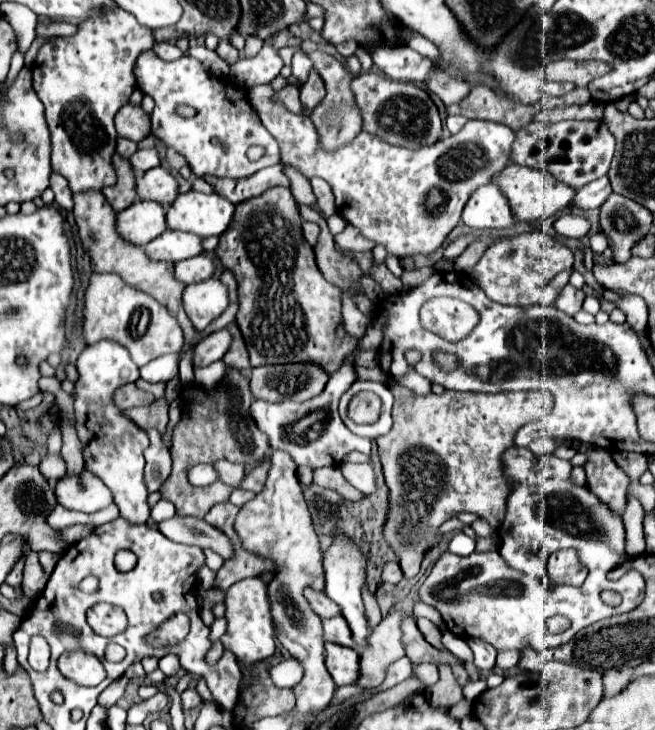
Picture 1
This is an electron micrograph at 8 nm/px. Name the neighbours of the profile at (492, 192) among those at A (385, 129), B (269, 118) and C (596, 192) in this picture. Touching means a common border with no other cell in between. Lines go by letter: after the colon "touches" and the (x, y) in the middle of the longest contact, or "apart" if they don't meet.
A: apart
B: touches (477, 188)
C: apart

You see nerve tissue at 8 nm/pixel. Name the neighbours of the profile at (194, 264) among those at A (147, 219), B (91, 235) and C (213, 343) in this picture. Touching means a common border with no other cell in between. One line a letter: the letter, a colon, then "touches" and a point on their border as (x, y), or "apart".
A: apart
B: touches (176, 277)
C: apart

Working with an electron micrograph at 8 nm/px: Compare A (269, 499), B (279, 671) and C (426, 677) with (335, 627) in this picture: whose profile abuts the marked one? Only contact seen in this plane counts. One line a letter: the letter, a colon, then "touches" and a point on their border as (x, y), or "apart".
A: touches (323, 630)
B: apart
C: apart

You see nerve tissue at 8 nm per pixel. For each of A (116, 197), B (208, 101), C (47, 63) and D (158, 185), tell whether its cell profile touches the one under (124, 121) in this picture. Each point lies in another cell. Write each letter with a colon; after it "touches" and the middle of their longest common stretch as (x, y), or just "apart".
A: apart
B: touches (149, 124)
C: touches (114, 119)
D: apart

